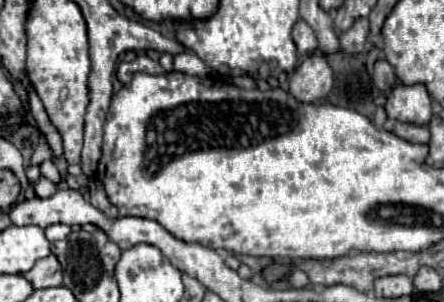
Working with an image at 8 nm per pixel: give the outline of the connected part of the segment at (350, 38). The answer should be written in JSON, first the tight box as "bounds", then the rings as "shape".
{"bounds":[339,18,369,54],"shape":[[[367,18],[355,20],[355,24],[353,24],[347,32],[343,32],[343,34],[339,36],[341,48],[343,48],[347,54],[363,52],[365,42],[367,42],[367,34],[369,34],[369,20],[367,20]]]}

